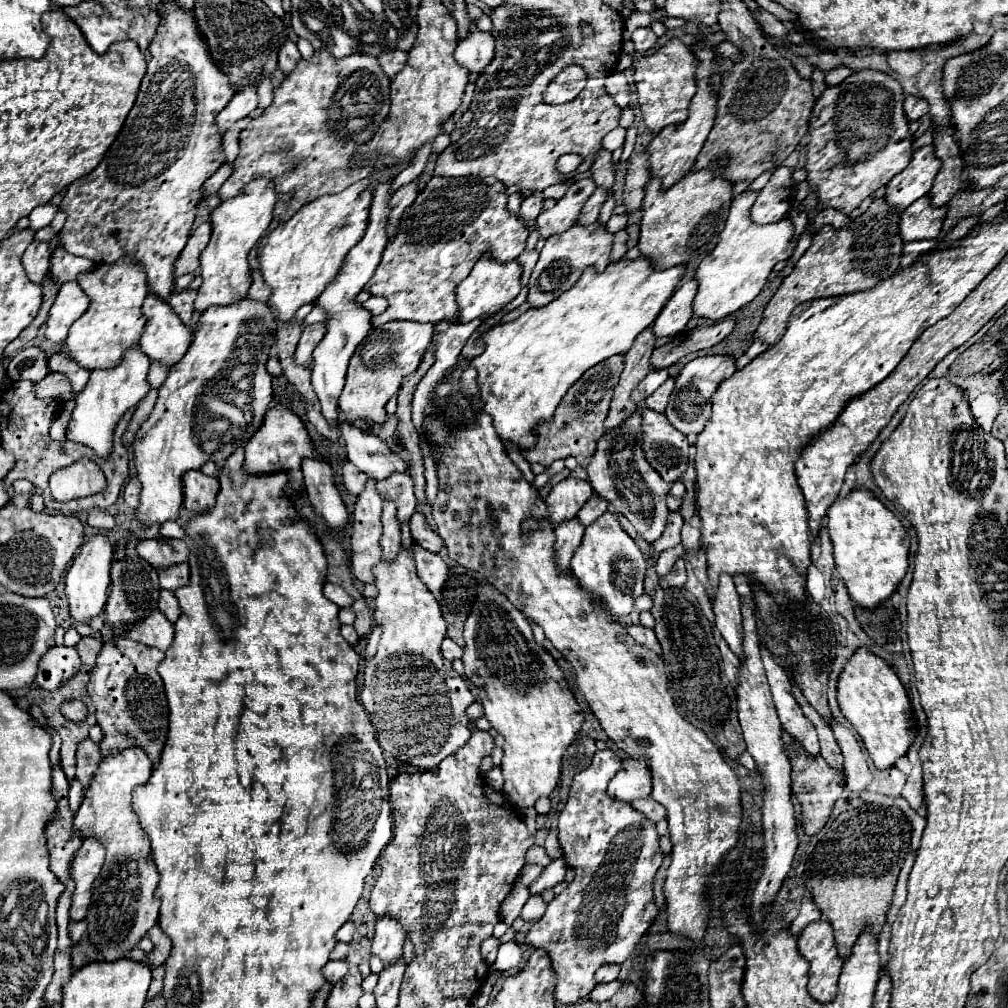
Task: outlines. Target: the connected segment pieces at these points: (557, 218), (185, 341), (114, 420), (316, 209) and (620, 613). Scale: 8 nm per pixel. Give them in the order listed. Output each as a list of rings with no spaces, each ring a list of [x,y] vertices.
[[[581,178],[575,184],[571,184],[569,192],[561,200],[557,200],[557,204],[551,210],[545,210],[537,216],[535,228],[537,228],[539,238],[547,240],[551,236],[557,236],[569,230],[575,224],[581,206],[595,192],[595,188],[597,186],[591,178]]]
[[[147,294],[143,302],[147,318],[145,332],[139,340],[139,348],[151,358],[163,364],[175,364],[187,352],[193,332],[175,316],[171,304],[155,294]]]
[[[131,348],[123,356],[123,364],[113,368],[111,372],[91,372],[91,378],[85,390],[75,398],[75,408],[71,420],[67,424],[67,440],[89,446],[99,458],[109,460],[113,452],[113,432],[119,420],[127,410],[137,406],[147,392],[151,390],[147,376],[149,376],[151,360],[139,352],[139,348]]]
[[[359,180],[339,194],[309,202],[289,222],[277,226],[259,240],[259,270],[271,288],[267,304],[275,312],[279,324],[291,322],[301,306],[315,302],[323,294],[323,288],[339,276],[347,252],[365,236],[371,200],[373,190],[369,188],[369,180]]]
[[[605,512],[585,528],[583,542],[571,558],[571,570],[585,592],[591,594],[593,606],[601,608],[611,618],[623,618],[633,610],[633,600],[643,594],[645,568],[647,562],[643,554],[611,512]]]

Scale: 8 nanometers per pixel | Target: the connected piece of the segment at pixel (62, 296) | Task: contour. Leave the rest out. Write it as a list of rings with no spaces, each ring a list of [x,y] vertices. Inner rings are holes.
[[[63,284],[55,304],[49,310],[45,322],[45,336],[51,342],[63,342],[67,338],[69,326],[83,316],[89,308],[89,296],[81,290],[79,284]]]

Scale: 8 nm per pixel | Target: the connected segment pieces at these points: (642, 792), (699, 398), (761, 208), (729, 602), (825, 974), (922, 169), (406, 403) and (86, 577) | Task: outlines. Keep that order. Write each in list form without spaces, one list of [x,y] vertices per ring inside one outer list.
[[[641,758],[631,764],[623,764],[621,770],[611,778],[607,796],[619,802],[633,802],[637,798],[651,796],[651,776],[645,760]]]
[[[699,356],[693,358],[691,362],[687,362],[679,376],[675,376],[675,388],[671,392],[671,400],[667,404],[665,416],[669,418],[669,422],[683,432],[685,436],[697,436],[703,428],[705,422],[711,416],[711,398],[717,392],[717,388],[721,386],[723,380],[727,380],[731,374],[735,374],[735,358],[733,356]]]
[[[779,166],[767,186],[759,192],[753,204],[751,220],[755,224],[771,224],[787,216],[791,208],[791,192],[793,192],[793,178],[787,166]]]
[[[721,576],[717,594],[713,596],[715,626],[729,644],[731,652],[743,662],[743,624],[741,624],[741,598],[735,590],[731,576]]]
[[[817,920],[803,928],[797,938],[801,956],[809,962],[809,994],[817,1002],[831,1002],[837,994],[837,980],[843,960],[837,954],[833,928],[829,922]]]
[[[931,144],[915,150],[909,166],[897,176],[893,176],[891,182],[887,182],[885,186],[887,204],[897,210],[903,210],[921,196],[929,194],[939,168],[941,168],[941,160],[935,156]]]
[[[429,346],[427,354],[423,356],[423,362],[415,370],[415,374],[411,374],[409,378],[403,380],[403,388],[397,396],[397,400],[399,400],[399,406],[397,406],[399,424],[397,424],[395,434],[389,438],[391,450],[397,456],[401,456],[409,466],[407,474],[415,482],[415,496],[417,496],[419,504],[425,500],[425,476],[423,476],[423,454],[421,454],[421,448],[419,448],[419,434],[417,434],[417,430],[411,422],[411,398],[413,398],[415,386],[425,376],[425,372],[433,366],[433,362],[435,362],[433,346]]]
[[[93,536],[87,544],[81,546],[65,578],[65,592],[69,598],[69,610],[71,610],[73,622],[89,624],[91,618],[103,612],[107,604],[107,592],[109,592],[111,560],[113,560],[113,546],[105,536]]]

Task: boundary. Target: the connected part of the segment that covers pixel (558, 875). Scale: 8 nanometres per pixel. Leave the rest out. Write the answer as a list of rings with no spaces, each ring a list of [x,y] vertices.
[[[563,858],[553,860],[549,866],[545,866],[543,874],[529,886],[529,894],[541,894],[543,890],[553,888],[557,882],[565,878],[565,870],[567,870],[567,864]]]

